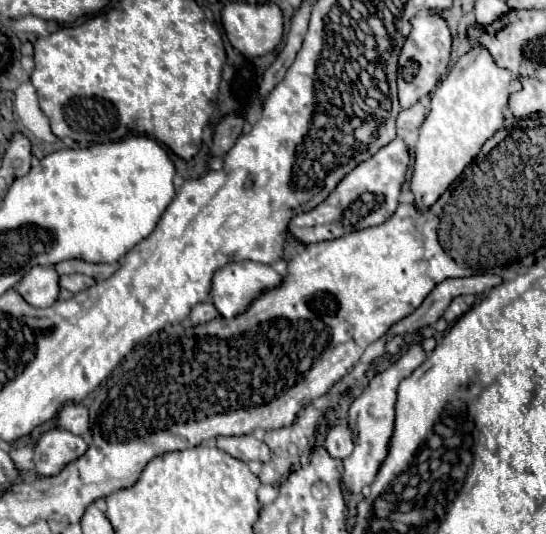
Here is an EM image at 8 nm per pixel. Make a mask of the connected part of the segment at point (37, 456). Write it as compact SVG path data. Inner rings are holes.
M51 429L41 435L33 451L35 471L39 475L57 475L63 467L79 459L87 451L87 443L65 429Z

